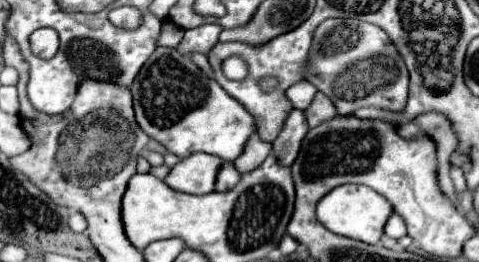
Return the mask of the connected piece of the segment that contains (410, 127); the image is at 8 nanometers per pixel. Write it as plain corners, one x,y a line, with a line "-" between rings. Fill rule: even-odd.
428,112
417,116
409,124
399,124
397,130
405,138
411,138
417,132
425,132
429,138
435,140
437,158
439,158
439,186
453,200
453,204
459,204
457,192
449,178
449,158
451,158
451,152
455,150
455,140
457,140
455,130
451,128
451,122
445,120
445,116
441,116
437,112

